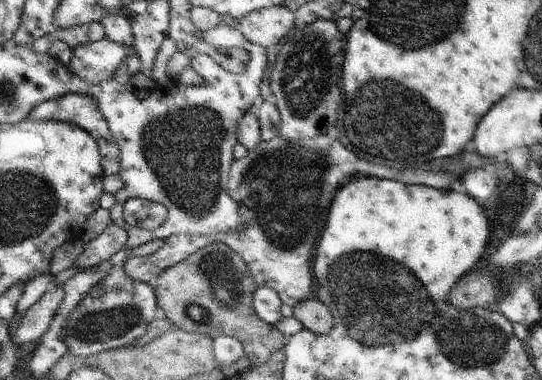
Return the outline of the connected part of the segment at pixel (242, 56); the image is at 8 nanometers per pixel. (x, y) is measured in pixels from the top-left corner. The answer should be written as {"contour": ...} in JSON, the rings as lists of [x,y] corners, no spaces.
{"contour":[[[177,41],[176,48],[178,52],[186,56],[190,55],[191,57],[199,54],[207,54],[214,58],[223,69],[234,74],[243,71],[250,60],[249,52],[240,47],[232,47],[229,49],[223,49],[223,47],[214,48],[207,43],[198,46],[188,46],[187,43],[183,41]]]}

